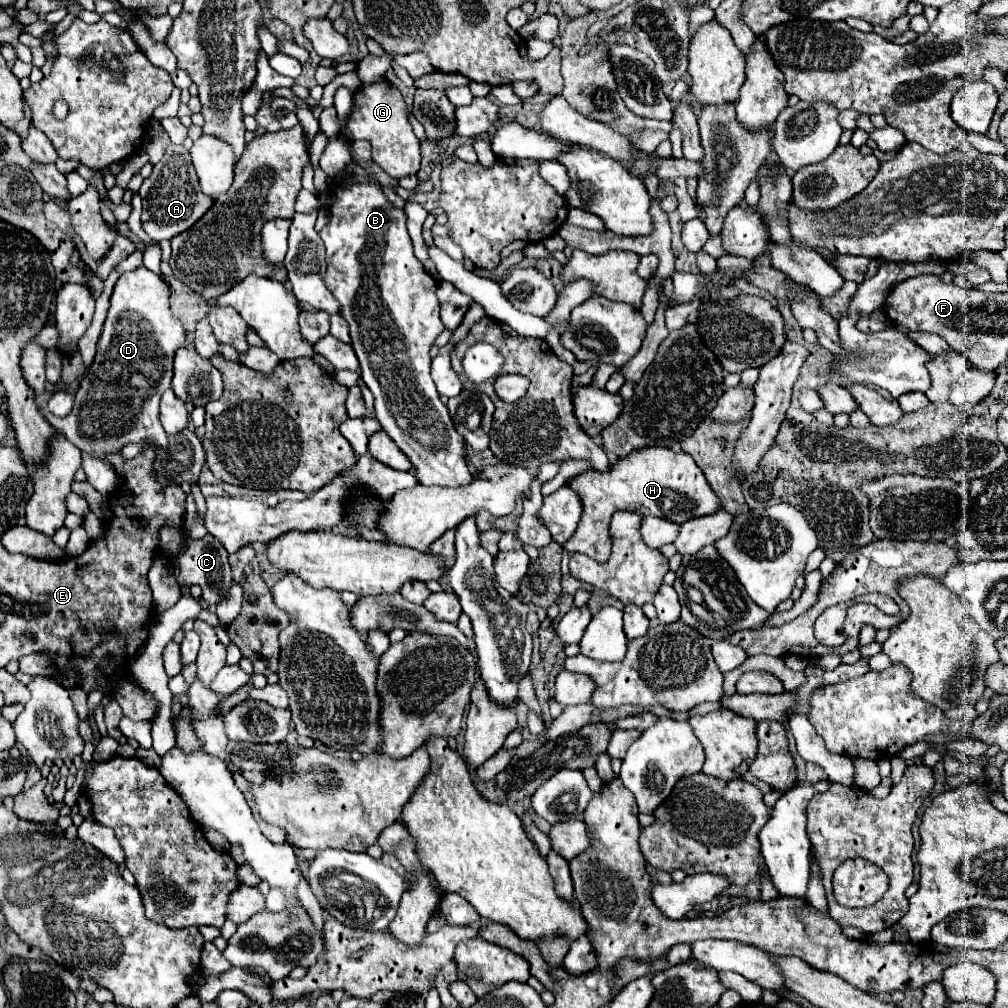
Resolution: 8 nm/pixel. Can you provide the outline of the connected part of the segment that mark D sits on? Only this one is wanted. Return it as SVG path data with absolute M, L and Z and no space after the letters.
M144 266L124 272L118 278L96 358L76 392L72 412L62 420L45 413L48 422L82 452L106 458L106 454L120 452L130 442L152 438L162 444L168 438L158 422L158 406L172 382L174 354L188 346L186 328L172 316L168 298L170 288L164 278Z

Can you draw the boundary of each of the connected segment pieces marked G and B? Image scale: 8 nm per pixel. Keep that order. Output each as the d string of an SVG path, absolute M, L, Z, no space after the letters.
M386 78L364 84L354 92L354 108L342 126L342 136L348 142L370 140L372 142L372 160L392 178L404 178L420 170L420 140L416 138L412 124L408 120L408 108L400 90L390 84Z
M370 176L366 184L334 186L334 204L330 206L330 222L320 230L326 246L326 288L342 304L342 316L350 324L352 348L362 368L362 380L374 394L374 412L382 430L398 444L414 466L414 476L422 486L466 486L472 474L466 466L466 442L454 428L448 408L442 404L438 390L430 378L430 348L444 330L440 320L440 304L436 298L438 282L424 270L414 256L414 246L406 230L406 214L394 208L380 192L378 182Z

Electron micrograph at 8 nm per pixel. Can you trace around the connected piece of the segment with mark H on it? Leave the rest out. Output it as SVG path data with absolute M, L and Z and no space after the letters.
M662 446L638 448L638 450L630 452L624 458L616 458L616 462L612 462L606 472L590 468L590 470L570 478L566 482L566 486L570 486L578 494L578 498L582 502L582 516L580 516L580 522L578 522L578 528L576 528L574 536L568 542L564 542L562 548L566 552L586 554L586 556L594 558L596 562L606 562L610 558L612 542L608 540L608 524L610 524L610 518L616 510L636 510L642 516L658 516L658 518L666 516L666 520L672 520L676 524L684 524L690 518L714 514L716 510L720 510L718 496L714 494L714 490L706 482L702 470L694 462L694 458L690 458L690 454L686 454L686 452L674 452L674 450L662 448Z

